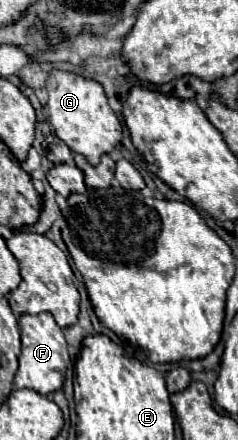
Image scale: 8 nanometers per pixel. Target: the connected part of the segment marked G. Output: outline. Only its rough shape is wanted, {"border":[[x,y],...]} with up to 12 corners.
{"border":[[53,70],[49,122],[95,166],[121,142],[103,86]]}

